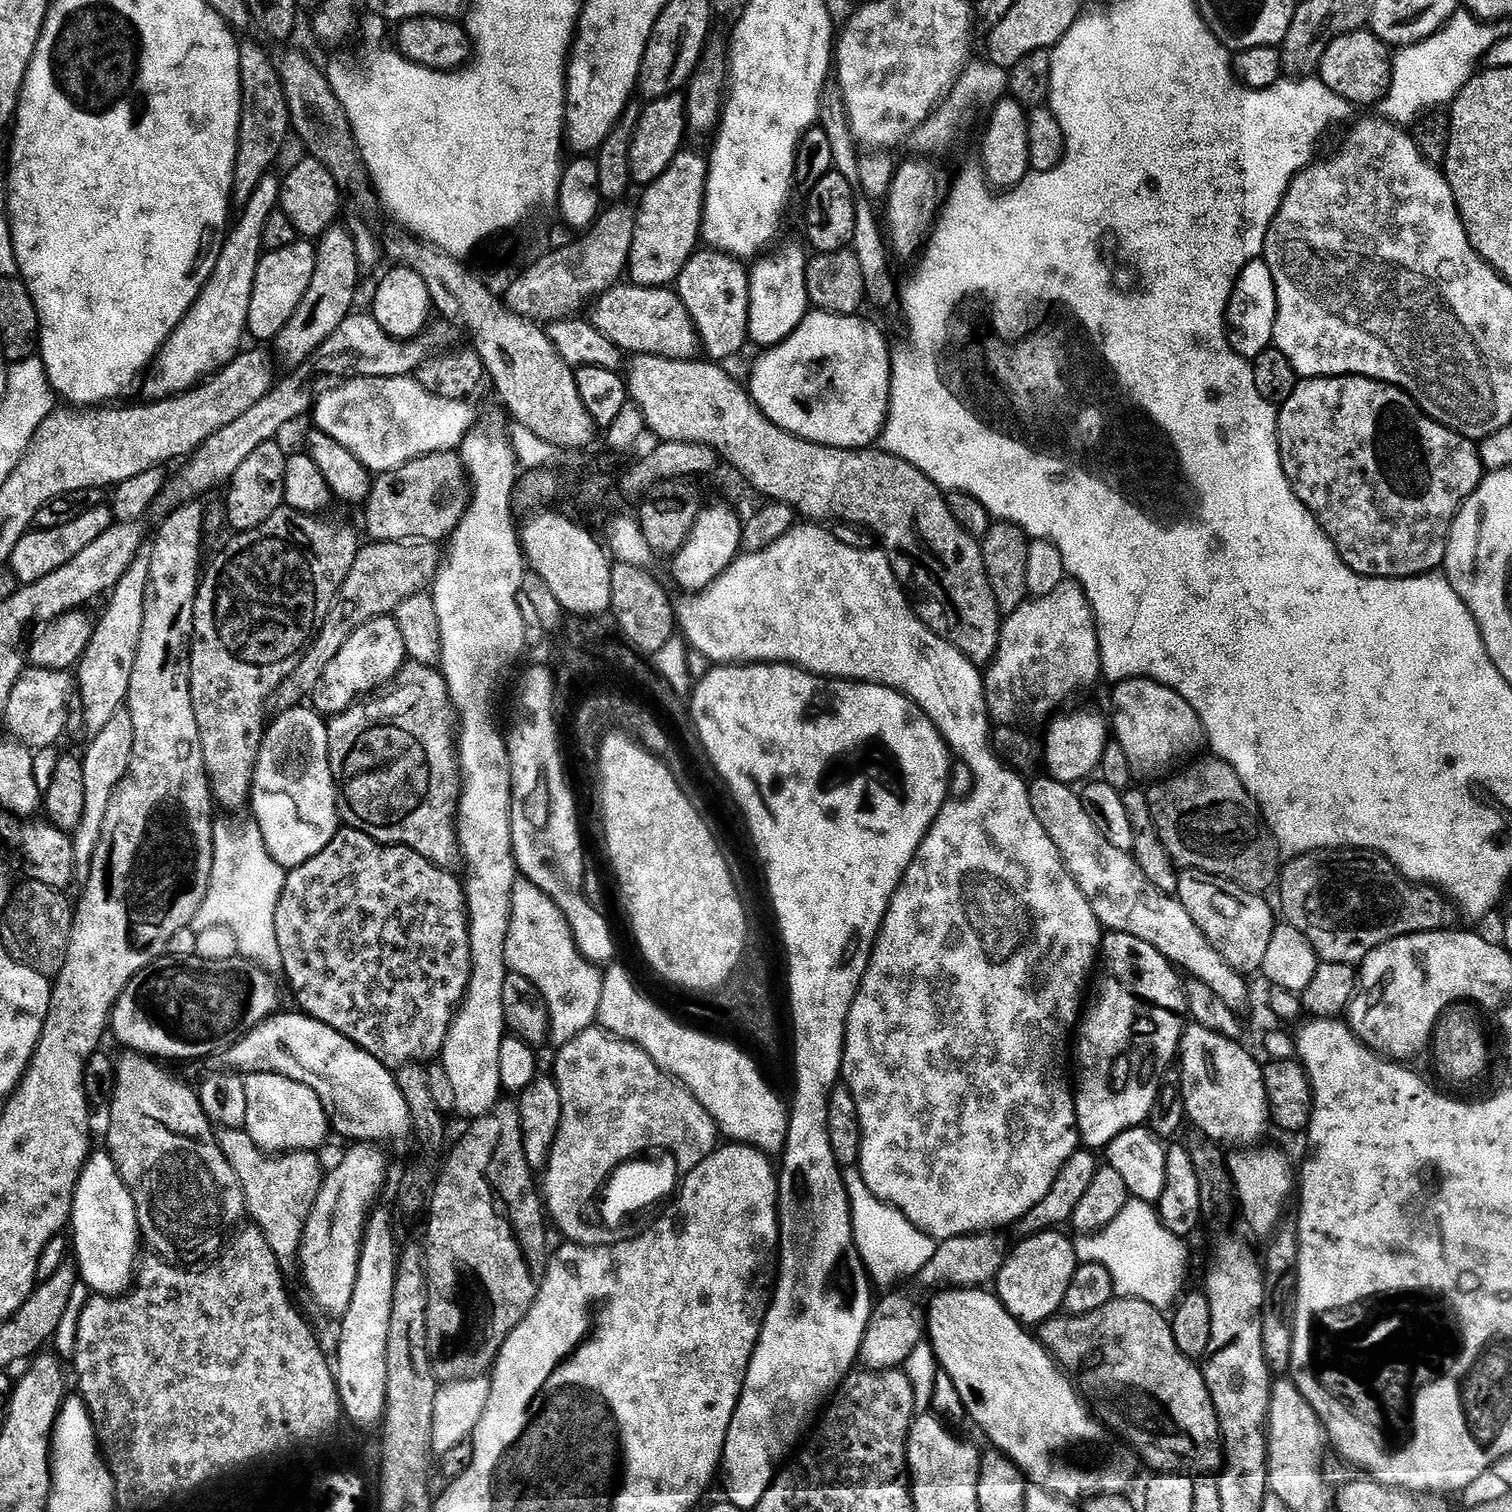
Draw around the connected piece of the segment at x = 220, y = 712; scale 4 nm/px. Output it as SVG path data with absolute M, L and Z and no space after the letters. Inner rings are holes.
M214 616L208 617L206 628L203 621L194 624L189 676L194 718L198 718L204 765L215 803L224 808L245 807L252 795L252 779L266 731L264 706L275 697L277 685L260 685L270 674L246 663L233 663Z

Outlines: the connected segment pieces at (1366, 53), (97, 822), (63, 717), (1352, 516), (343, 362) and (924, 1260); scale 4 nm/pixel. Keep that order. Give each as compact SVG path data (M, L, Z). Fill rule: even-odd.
M1370 30L1347 32L1335 36L1324 48L1318 67L1318 78L1341 101L1349 100L1352 104L1376 104L1388 95L1388 87L1392 85L1393 53L1383 39L1375 36Z
M121 710L114 714L114 718L110 718L110 722L106 722L106 726L102 726L102 730L91 739L92 745L82 754L86 774L86 814L82 816L82 822L75 830L80 834L80 852L88 852L88 844L99 846L106 810L117 786L128 773L130 758L134 754L134 722L128 711Z
M25 667L6 706L6 726L11 735L33 750L57 745L68 728L68 703L74 700L74 680L67 671Z
M1313 376L1304 378L1292 389L1290 395L1282 401L1278 408L1276 421L1276 443L1280 445L1280 466L1284 471L1288 484L1294 495L1300 499L1302 506L1310 510L1310 514L1318 522L1318 526L1330 538L1336 553L1354 570L1363 576L1419 576L1439 569L1444 562L1446 547L1442 537L1449 527L1450 521L1480 481L1486 475L1486 469L1480 462L1478 447L1466 436L1459 436L1453 428L1440 424L1421 410L1408 393L1388 384L1385 380L1375 380L1369 376Z
M351 314L315 352L316 371L321 377L333 376L336 382L343 382L349 377L369 376L370 378L394 378L409 376L425 364L433 354L439 353L444 344L440 332L425 331L419 338L407 342L396 340L382 326L378 326L376 317L371 314L357 316Z
M845 1165L842 1168L842 1178L851 1204L854 1242L869 1275L875 1281L877 1279L886 1282L923 1271L924 1266L933 1260L936 1253L936 1238L926 1235L919 1227L909 1222L900 1209L878 1199L866 1186L857 1165Z

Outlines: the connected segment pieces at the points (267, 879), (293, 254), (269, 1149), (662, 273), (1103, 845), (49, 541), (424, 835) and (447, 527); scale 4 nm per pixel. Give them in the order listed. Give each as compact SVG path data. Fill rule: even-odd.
M217 821L213 825L213 836L215 852L210 886L203 895L201 908L192 926L226 926L236 936L241 957L254 961L268 970L281 969L283 962L281 947L278 946L276 920L278 902L285 888L287 869L275 862L266 850L261 830L253 823L248 822L240 827Z
M297 238L290 246L282 246L282 250L265 251L261 255L248 311L246 332L251 339L253 336L256 340L275 341L310 286L314 275L315 256L316 244L308 238Z
M254 1072L245 1079L246 1086L246 1122L244 1128L254 1138L254 1142L269 1154L285 1152L307 1152L320 1150L324 1139L330 1135L330 1112L325 1108L319 1094L310 1085L291 1081L276 1072Z
M681 150L674 158L674 162L670 162L668 169L643 189L644 197L636 208L636 229L628 254L627 275L631 283L637 284L640 288L663 288L675 285L682 266L686 266L686 262L698 248L700 221L704 213L704 187L707 185L708 160L696 152Z
M1051 778L1028 784L1030 806L1038 822L1042 822L1046 834L1050 834L1054 846L1060 851L1060 859L1068 867L1074 882L1078 882L1101 929L1125 932L1134 938L1142 938L1142 942L1157 945L1169 964L1191 979L1206 982L1226 1006L1233 1010L1244 1008L1249 996L1245 978L1243 980L1236 973L1239 971L1213 950L1175 895L1158 890L1149 882L1131 851L1118 850L1118 846L1110 846L1110 842L1102 838L1090 814L1086 814L1079 795L1072 791L1061 780Z
M104 506L104 508L88 508L81 516L76 516L73 520L58 525L57 528L44 528L41 532L29 530L14 546L10 561L12 572L21 585L36 583L59 567L66 566L76 555L81 554L86 546L90 546L96 538L107 533L113 523L111 507Z
M408 660L400 667L396 679L396 720L404 724L406 734L414 734L426 750L428 763L428 789L426 798L406 817L401 824L388 824L384 828L371 829L370 835L379 844L403 844L404 847L422 854L432 864L451 865L452 859L458 856L458 801L461 794L460 761L458 759L458 740L454 735L454 724L448 721L448 712L453 711L452 699L448 693L448 684L439 667L430 664L419 664ZM400 704L412 704L412 716L400 708Z
M448 452L430 453L416 457L389 472L381 472L373 479L372 489L363 505L364 528L373 541L440 542L451 537L460 525L464 509L468 507L470 492L463 475L444 476L444 467L450 458Z

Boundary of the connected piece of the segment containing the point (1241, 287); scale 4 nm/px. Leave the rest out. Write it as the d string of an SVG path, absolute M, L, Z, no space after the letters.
M1262 258L1251 260L1238 274L1228 299L1228 309L1224 312L1224 327L1232 349L1251 362L1258 358L1258 354L1262 354L1262 350L1273 347L1272 335L1277 310L1278 298L1270 266Z

